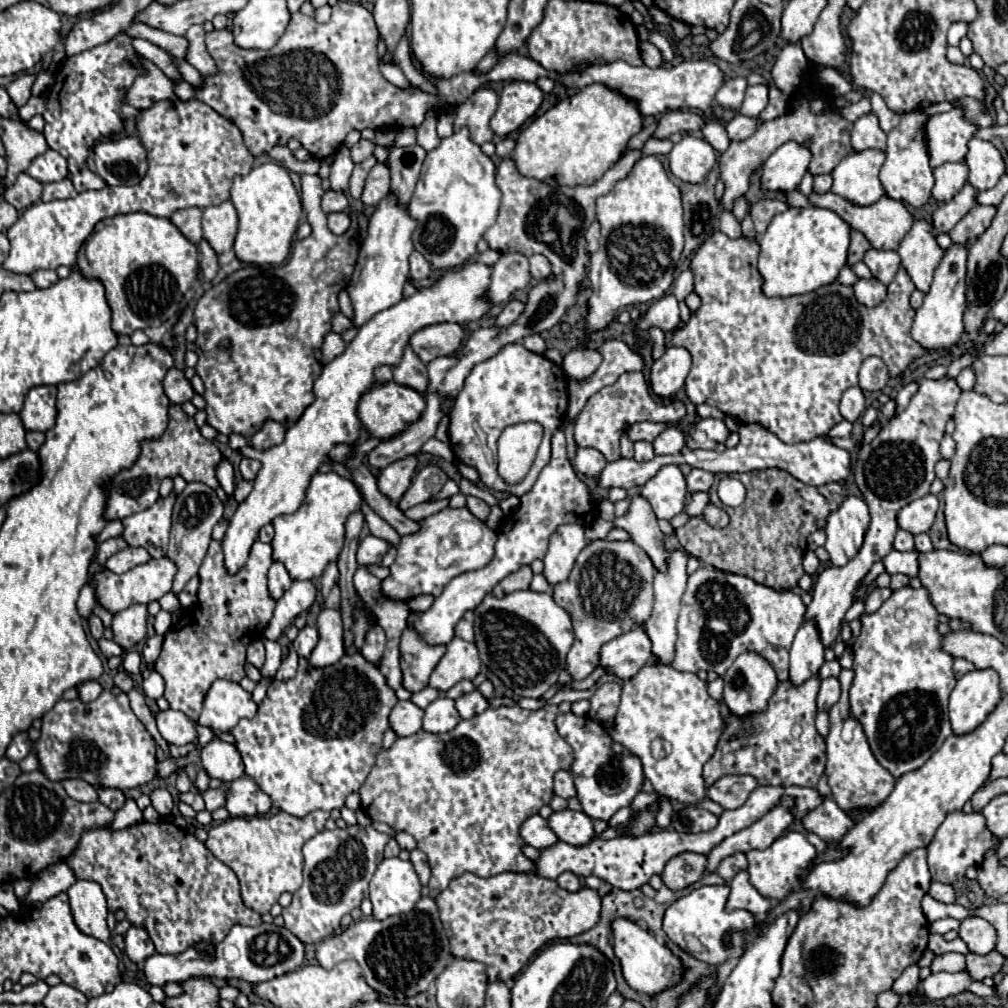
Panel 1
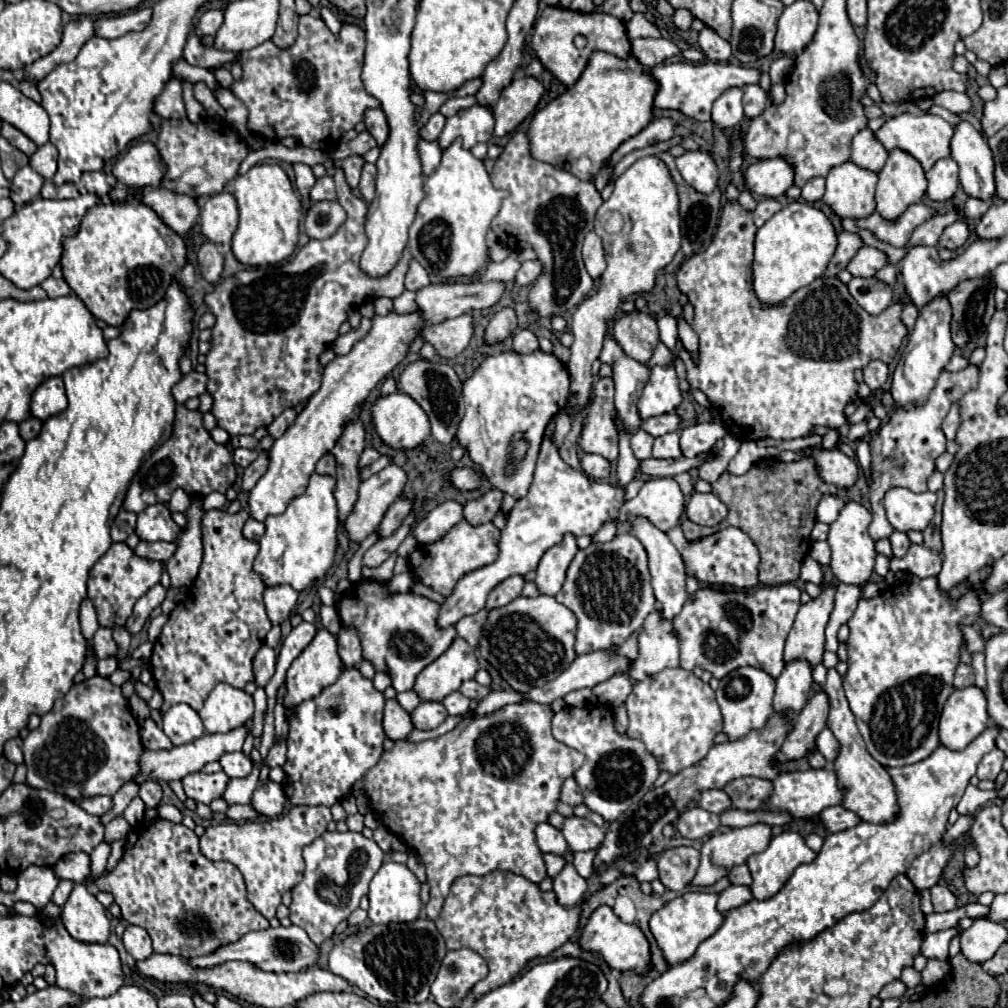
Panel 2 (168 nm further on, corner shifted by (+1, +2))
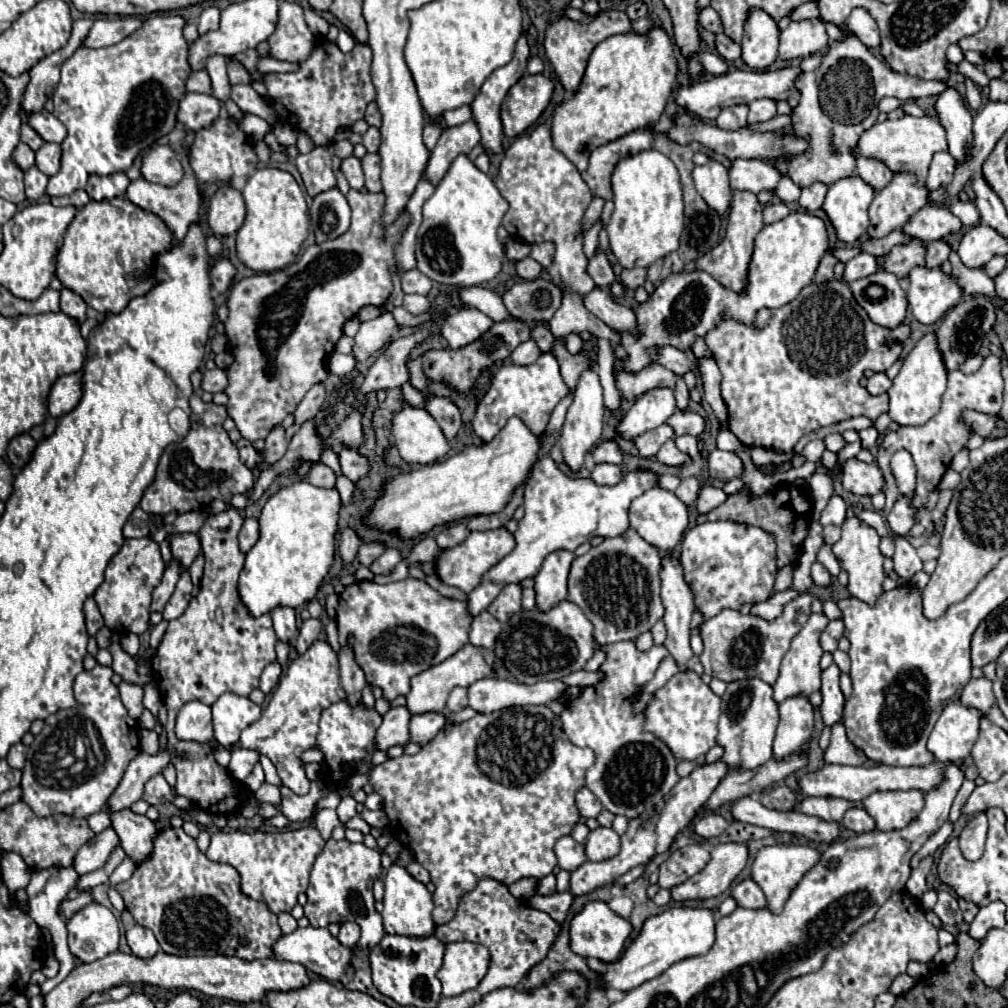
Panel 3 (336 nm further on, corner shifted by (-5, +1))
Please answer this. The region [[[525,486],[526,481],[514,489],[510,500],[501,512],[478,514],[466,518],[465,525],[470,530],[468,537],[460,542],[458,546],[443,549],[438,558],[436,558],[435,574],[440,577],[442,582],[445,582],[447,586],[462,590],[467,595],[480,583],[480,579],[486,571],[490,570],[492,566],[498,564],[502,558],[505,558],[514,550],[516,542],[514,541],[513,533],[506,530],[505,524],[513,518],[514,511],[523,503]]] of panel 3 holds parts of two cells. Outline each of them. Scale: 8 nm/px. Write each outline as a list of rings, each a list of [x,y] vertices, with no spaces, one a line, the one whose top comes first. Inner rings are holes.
[[[526,481],[522,482],[514,489],[512,496],[504,509],[501,512],[494,514],[478,514],[467,517],[465,525],[470,531],[485,531],[500,527],[505,527],[508,520],[511,520],[516,508],[523,503],[523,494],[526,486]]]
[[[500,527],[485,531],[470,531],[468,537],[453,548],[445,548],[436,558],[436,573],[447,586],[458,588],[467,595],[473,590],[486,571],[498,564],[514,550],[516,542],[513,533],[508,532],[506,527]]]

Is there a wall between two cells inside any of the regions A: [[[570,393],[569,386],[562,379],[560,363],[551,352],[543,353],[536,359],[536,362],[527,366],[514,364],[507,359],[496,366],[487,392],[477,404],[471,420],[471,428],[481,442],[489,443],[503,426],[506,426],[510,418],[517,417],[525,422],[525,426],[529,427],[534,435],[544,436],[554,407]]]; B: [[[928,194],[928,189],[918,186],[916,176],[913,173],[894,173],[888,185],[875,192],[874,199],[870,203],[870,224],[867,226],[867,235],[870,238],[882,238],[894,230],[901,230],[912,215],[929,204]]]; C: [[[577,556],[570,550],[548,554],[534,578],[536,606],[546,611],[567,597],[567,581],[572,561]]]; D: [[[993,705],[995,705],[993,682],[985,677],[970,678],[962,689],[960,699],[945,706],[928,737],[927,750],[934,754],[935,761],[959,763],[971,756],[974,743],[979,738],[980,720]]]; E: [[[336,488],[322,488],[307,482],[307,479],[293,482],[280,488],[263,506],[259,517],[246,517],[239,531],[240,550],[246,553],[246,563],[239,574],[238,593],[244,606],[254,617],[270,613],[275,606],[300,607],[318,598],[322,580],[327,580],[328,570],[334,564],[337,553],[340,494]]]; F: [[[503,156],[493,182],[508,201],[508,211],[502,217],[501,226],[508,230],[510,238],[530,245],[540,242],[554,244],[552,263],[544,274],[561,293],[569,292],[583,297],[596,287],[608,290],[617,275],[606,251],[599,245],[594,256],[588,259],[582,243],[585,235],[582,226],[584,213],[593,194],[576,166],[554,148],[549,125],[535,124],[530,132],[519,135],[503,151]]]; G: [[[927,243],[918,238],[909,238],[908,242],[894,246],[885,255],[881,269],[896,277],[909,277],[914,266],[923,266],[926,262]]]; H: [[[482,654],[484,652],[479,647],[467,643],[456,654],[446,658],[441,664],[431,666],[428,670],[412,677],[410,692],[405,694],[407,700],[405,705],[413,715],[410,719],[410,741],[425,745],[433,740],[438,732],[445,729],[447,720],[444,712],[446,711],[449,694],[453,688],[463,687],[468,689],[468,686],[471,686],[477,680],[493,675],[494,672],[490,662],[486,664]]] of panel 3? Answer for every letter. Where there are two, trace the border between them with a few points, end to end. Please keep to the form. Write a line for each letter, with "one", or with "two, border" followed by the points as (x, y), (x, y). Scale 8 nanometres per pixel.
A: one
B: one
C: one
D: two, border (959, 701), (971, 705), (983, 715)
E: two, border (259, 517), (258, 538), (246, 553)
F: two, border (589, 259), (586, 264), (586, 271), (596, 286)
G: one
H: two, border (443, 712), (424, 711), (412, 714)

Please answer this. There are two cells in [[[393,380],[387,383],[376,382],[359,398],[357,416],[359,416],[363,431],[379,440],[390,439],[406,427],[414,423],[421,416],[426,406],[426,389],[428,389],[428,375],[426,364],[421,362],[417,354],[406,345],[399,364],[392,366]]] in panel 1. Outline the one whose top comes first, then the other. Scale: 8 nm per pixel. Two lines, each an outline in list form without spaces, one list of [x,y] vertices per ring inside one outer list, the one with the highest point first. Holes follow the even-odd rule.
[[[410,345],[405,346],[401,361],[399,361],[399,364],[392,366],[392,372],[395,382],[426,394],[426,389],[428,389],[426,364],[421,362],[417,354],[411,350]]]
[[[387,381],[387,383],[376,382],[371,388],[359,398],[357,416],[359,416],[363,431],[369,436],[379,440],[390,439],[406,427],[406,424],[414,423],[414,420],[421,416],[426,406],[426,394],[416,391],[407,385]]]

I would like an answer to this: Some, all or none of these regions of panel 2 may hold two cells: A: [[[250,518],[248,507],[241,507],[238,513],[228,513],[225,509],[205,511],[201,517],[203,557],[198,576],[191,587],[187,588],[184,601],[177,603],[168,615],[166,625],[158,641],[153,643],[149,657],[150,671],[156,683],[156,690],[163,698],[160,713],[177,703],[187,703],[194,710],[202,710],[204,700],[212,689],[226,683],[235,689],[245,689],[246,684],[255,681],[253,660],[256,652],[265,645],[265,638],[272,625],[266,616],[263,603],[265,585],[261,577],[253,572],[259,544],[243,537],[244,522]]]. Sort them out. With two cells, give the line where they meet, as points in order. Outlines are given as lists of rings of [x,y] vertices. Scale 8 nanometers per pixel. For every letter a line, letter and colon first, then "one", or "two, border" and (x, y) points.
A: one

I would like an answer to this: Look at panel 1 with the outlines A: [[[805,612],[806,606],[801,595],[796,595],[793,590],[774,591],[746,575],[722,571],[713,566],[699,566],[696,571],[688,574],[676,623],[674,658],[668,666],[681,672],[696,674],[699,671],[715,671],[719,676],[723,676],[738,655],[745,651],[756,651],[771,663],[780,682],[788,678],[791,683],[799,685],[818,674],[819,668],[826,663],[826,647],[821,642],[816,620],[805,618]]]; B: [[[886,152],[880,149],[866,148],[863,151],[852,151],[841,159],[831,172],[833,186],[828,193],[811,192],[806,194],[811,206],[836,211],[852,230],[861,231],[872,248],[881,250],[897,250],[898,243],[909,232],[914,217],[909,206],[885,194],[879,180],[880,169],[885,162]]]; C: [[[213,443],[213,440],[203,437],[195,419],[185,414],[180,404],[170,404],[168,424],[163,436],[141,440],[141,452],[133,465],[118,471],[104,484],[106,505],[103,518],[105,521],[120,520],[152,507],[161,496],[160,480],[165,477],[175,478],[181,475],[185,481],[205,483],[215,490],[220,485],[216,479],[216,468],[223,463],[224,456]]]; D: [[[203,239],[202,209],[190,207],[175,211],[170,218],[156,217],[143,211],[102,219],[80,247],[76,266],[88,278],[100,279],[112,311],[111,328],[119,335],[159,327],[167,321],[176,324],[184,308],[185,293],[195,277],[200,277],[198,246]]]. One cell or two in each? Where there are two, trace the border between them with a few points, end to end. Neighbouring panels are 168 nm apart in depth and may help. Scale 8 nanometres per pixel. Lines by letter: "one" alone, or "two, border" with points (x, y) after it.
A: two, border (804, 617), (790, 645), (788, 678)
B: two, border (830, 191), (856, 204), (863, 205), (871, 204), (885, 194)
C: one
D: two, border (170, 218), (176, 228), (196, 245)

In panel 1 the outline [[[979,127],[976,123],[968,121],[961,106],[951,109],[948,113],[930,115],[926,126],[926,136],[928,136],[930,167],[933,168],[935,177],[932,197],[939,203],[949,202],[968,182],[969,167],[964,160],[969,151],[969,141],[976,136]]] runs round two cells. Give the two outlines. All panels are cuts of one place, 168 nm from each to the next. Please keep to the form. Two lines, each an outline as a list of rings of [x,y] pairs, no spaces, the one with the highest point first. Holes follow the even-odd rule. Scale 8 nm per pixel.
[[[961,106],[951,111],[930,115],[926,126],[930,167],[933,169],[947,162],[964,162],[969,151],[969,141],[980,126],[965,117]]]
[[[947,162],[933,169],[935,185],[932,197],[939,203],[949,202],[968,182],[969,167],[965,162]]]

